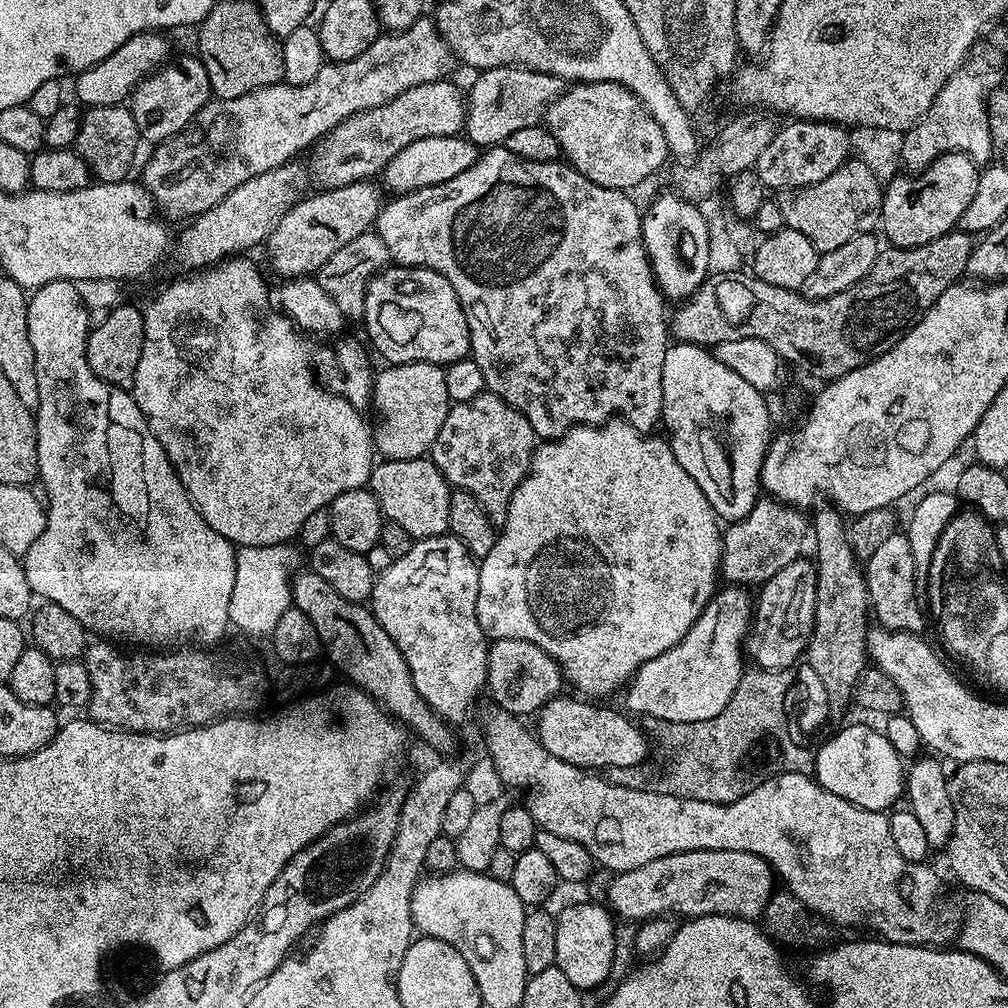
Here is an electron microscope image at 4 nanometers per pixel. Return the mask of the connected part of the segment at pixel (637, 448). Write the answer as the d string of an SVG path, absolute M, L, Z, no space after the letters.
M613 418L613 419L611 419L611 420L609 420L609 421L607 421L607 422L605 422L605 423L603 423L603 424L601 424L601 425L599 425L599 426L597 426L597 425L595 425L595 424L577 424L577 425L576 425L576 427L575 427L575 428L571 428L571 430L570 430L570 431L569 431L569 432L567 432L567 434L565 434L565 436L560 436L560 437L559 437L559 438L557 438L557 439L556 439L556 440L545 440L545 441L543 441L543 443L541 443L541 444L540 444L540 445L539 445L539 447L537 447L537 449L536 449L536 453L535 453L535 454L534 454L534 455L533 455L533 456L532 456L532 467L531 467L531 468L529 468L529 470L528 470L528 473L527 473L527 474L526 474L526 478L525 478L525 479L524 479L524 481L522 481L522 482L521 482L521 483L520 483L520 484L519 484L519 485L518 485L518 487L516 487L516 489L515 489L515 490L514 490L514 494L513 494L513 495L512 495L512 497L511 497L511 498L510 498L510 502L509 502L509 503L508 503L508 513L507 513L507 514L506 514L506 518L505 518L505 519L504 519L504 522L503 522L503 525L502 525L502 531L501 531L501 532L500 532L500 533L499 533L499 535L497 535L497 537L496 537L496 541L495 541L495 542L494 542L494 546L493 546L493 547L492 547L492 549L491 549L491 550L490 550L490 554L486 554L486 555L485 555L485 556L483 556L483 557L482 557L482 559L481 559L481 560L480 560L480 561L479 561L479 565L480 565L480 577L479 577L479 578L478 578L478 586L479 586L479 587L480 587L480 593L479 593L479 594L478 594L478 602L477 602L477 603L476 603L476 613L477 613L477 614L478 614L478 622L479 622L479 623L480 623L480 625L481 625L481 626L482 626L482 630L483 630L483 631L484 631L484 635L485 635L485 636L487 636L487 637L489 637L489 638L491 638L491 639L492 639L492 640L501 640L501 639L502 639L502 638L518 638L518 639L519 639L519 640L525 640L525 641L526 641L526 642L534 642L534 646L538 646L538 647L539 647L539 648L541 648L541 649L542 649L542 650L546 650L546 654L550 654L550 658L554 658L554 662L555 662L555 663L556 663L556 664L559 664L559 665L560 665L560 670L561 670L561 672L563 672L563 674L564 674L564 678L565 678L565 681L567 681L567 683L568 683L568 684L569 684L569 685L571 685L571 684L573 684L573 686L574 686L574 687L576 687L576 688L577 688L577 690L578 690L578 691L580 691L580 692L577 692L577 693L580 693L580 694L583 694L583 695L584 695L584 696L585 696L585 697L588 697L588 698L604 698L604 697L600 697L600 696L608 696L608 695L610 695L610 694L611 694L611 692L616 692L616 691L617 691L617 692L616 692L616 693L619 693L619 692L620 692L620 691L621 691L621 689L623 689L623 688L624 688L624 687L625 687L625 685L627 685L627 684L628 684L628 683L629 683L629 681L631 681L631 679L632 679L632 677L633 677L633 676L635 676L635 674L636 674L636 672L637 672L637 671L638 671L638 670L639 670L639 668L641 668L641 666L642 666L642 665L643 665L643 664L645 664L645 663L646 663L646 662L650 662L650 658L658 658L658 654L662 654L662 653L663 653L663 652L665 652L665 651L666 651L666 650L670 650L670 646L674 646L674 645L675 645L675 644L676 644L676 643L677 643L677 642L678 642L678 641L679 641L679 640L680 640L680 639L682 639L682 637L683 637L683 636L684 636L684 635L686 635L686 633L688 633L688 631L689 631L689 630L690 630L690 626L694 626L694 622L695 622L695 621L696 621L696 620L697 620L697 619L698 619L698 617L699 617L699 616L700 616L700 615L701 615L701 614L702 614L702 610L703 610L703 609L704 609L704 607L705 607L705 606L707 606L707 605L708 605L708 604L709 604L709 602L711 602L711 600L712 600L712 597L713 597L713 595L714 595L714 593L715 593L715 592L716 592L716 591L717 591L717 588L718 588L718 583L717 583L717 584L716 584L716 576L717 576L717 580L718 580L718 573L719 573L719 572L720 572L720 571L721 571L721 566L720 566L720 558L721 558L721 554L720 554L720 545L721 545L721 543L722 543L722 524L721 524L721 521L720 521L720 520L719 520L719 519L718 519L718 517L717 517L717 515L716 515L716 512L715 512L715 510L713 510L713 509L712 509L712 507L711 507L711 506L710 506L710 502L706 502L706 494L702 494L702 490L701 490L701 489L700 489L700 487L698 487L698 482L694 482L694 478L690 478L690 474L686 474L686 470L682 470L682 465L681 465L681 464L680 464L680 463L679 463L679 462L678 462L678 458L674 458L674 450L673 450L673 449L672 449L672 445L671 445L671 443L669 443L669 441L668 441L668 440L667 440L667 439L664 439L664 438L661 438L661 440L659 440L659 438L658 438L658 437L656 437L656 434L645 434L645 433L642 433L642 432L640 432L640 431L639 431L639 430L638 430L638 429L636 429L636 428L635 428L635 427L634 427L634 426L630 426L630 425L629 425L629 424L628 424L628 421L627 421L627 420L625 420L625 419L623 419L623 418Z

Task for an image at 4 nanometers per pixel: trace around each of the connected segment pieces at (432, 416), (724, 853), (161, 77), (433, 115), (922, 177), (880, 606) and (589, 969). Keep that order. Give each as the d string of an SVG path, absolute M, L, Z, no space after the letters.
M430 362L388 364L375 373L370 404L380 415L380 421L374 424L374 448L383 459L409 460L424 456L434 438L438 438L438 430L442 430L450 407L444 368Z
M698 850L683 852L654 862L638 870L621 872L607 885L606 904L621 921L643 922L653 916L677 912L680 918L694 916L742 916L760 918L774 891L774 869L768 861L749 852L734 850Z
M199 55L174 60L161 64L155 72L149 72L132 91L132 117L145 141L159 142L178 134L193 120L198 110L213 99L210 74L206 74L206 66Z
M451 79L426 82L398 94L382 106L362 110L334 126L311 149L312 161L307 161L313 185L321 189L341 188L350 182L372 180L383 173L384 168L400 150L422 138L455 136L464 127L466 96Z
M947 152L930 166L915 174L900 174L897 180L887 181L880 211L883 239L894 248L917 248L942 238L959 225L966 206L978 190L981 169L966 154Z
M894 530L886 542L878 545L878 550L870 554L863 565L864 581L868 587L870 608L878 619L879 627L892 632L923 633L924 612L920 609L918 585L914 582L914 554L910 551L910 542L903 531Z
M603 903L600 904L572 904L556 916L558 950L555 967L560 968L562 974L566 974L566 978L570 978L570 982L581 990L593 990L600 986L610 974L614 960L617 925L613 913Z

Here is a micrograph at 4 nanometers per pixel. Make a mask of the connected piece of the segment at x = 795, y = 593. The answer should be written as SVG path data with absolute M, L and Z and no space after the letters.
M801 558L782 566L774 578L759 585L754 600L752 627L746 641L746 652L757 669L792 668L795 660L805 655L812 639L814 610L816 609L816 565Z

